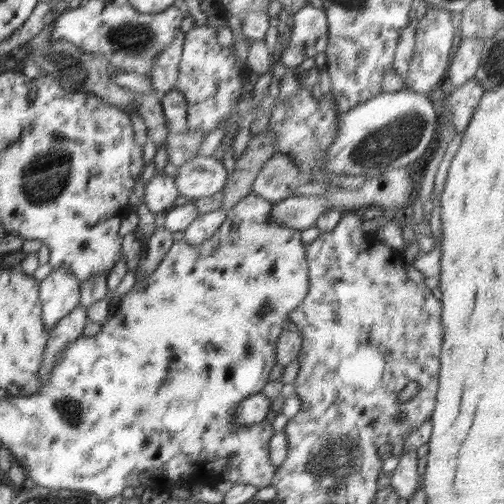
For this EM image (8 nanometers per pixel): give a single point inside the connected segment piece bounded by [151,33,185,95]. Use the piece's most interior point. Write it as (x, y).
(165, 73)

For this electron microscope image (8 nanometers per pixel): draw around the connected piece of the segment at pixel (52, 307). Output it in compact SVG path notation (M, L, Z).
M66 268L53 270L39 283L41 315L46 328L54 328L60 319L63 319L71 310L79 306L80 285L81 281Z

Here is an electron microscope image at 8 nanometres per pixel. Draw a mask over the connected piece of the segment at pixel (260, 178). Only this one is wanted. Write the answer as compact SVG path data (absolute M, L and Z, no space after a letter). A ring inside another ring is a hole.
M276 153L258 173L252 192L274 203L280 202L294 195L300 186L298 171L288 156Z

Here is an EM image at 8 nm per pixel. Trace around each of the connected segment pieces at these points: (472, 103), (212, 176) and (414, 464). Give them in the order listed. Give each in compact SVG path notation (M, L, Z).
M476 78L470 79L466 85L462 85L450 94L446 101L446 112L451 114L449 121L456 133L462 136L466 130L476 106L485 94L484 87L476 81Z
M196 156L178 167L174 179L178 194L195 201L222 191L225 188L226 177L226 169L221 160L212 156Z
M415 450L401 453L399 463L392 471L391 485L399 498L412 498L420 488L419 458Z

